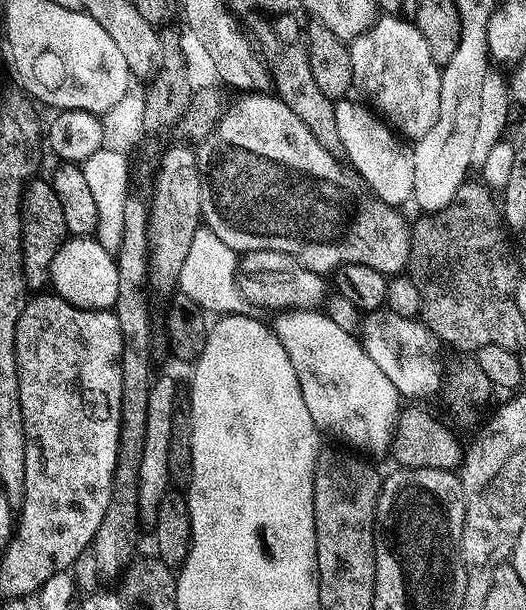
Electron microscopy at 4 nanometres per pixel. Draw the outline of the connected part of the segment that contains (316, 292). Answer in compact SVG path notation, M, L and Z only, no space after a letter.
M248 250L241 255L240 261L236 266L236 283L242 290L247 303L251 307L259 306L262 310L281 311L289 310L312 310L321 305L324 295L327 293L323 275L312 272L304 264L300 264L292 256L288 256L284 252L276 252L275 250Z

